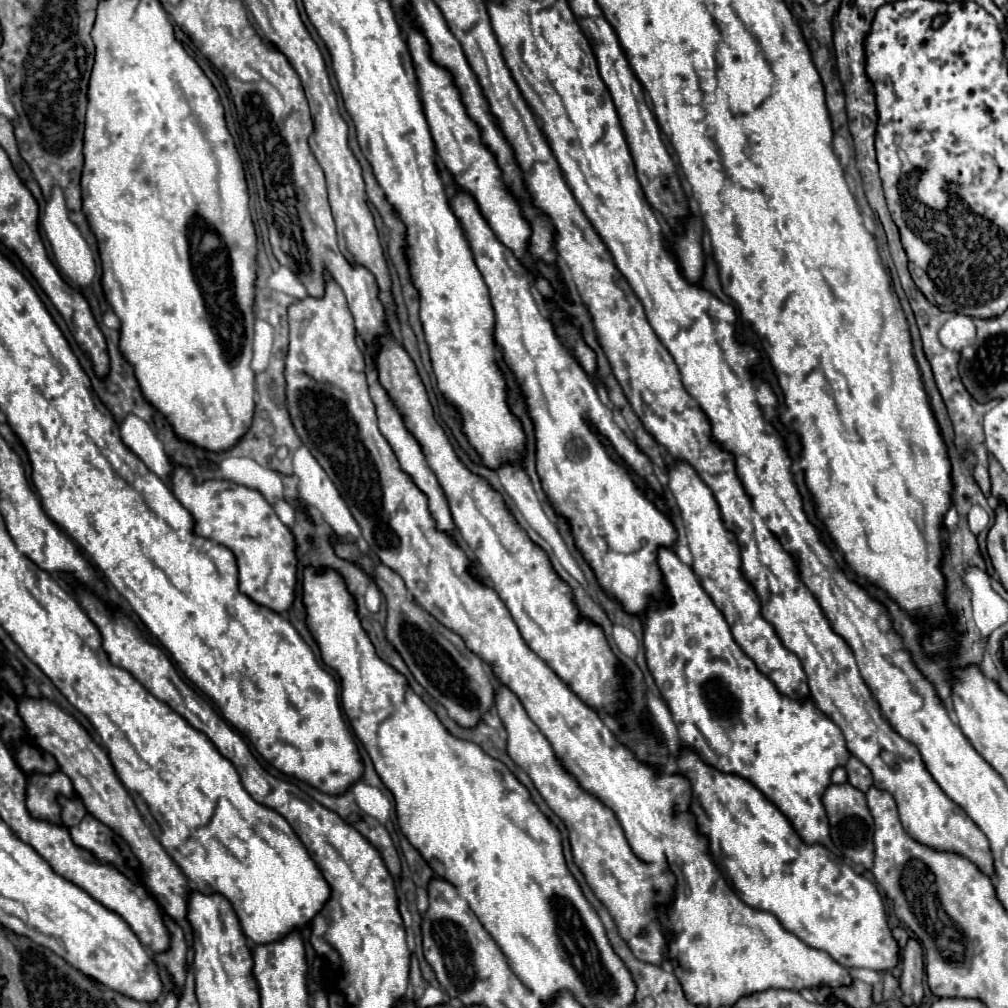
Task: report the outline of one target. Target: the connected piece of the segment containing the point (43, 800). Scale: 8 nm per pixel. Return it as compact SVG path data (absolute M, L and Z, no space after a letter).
M62 771L32 773L28 777L30 777L26 781L26 807L28 807L28 813L34 819L42 819L42 821L62 825L62 819L60 819L62 809L60 809L58 797L60 795L66 797L66 799L76 797L70 777L64 775Z

